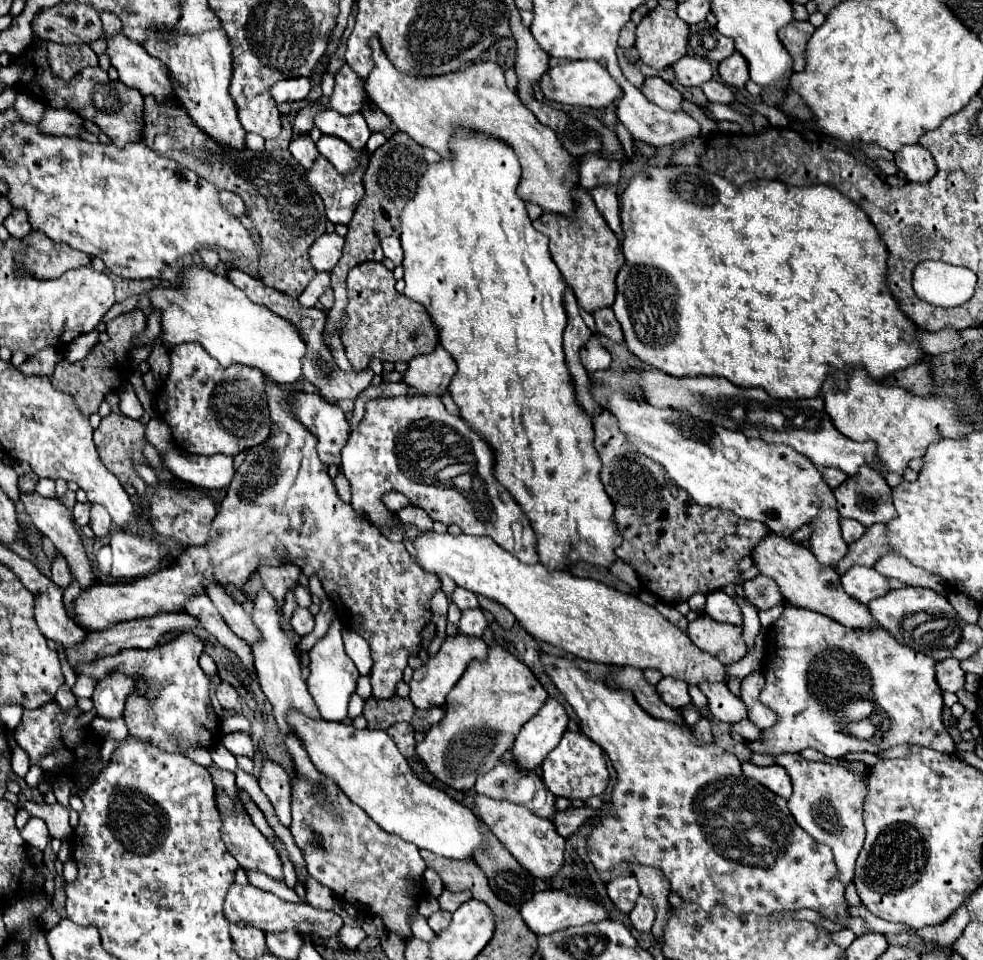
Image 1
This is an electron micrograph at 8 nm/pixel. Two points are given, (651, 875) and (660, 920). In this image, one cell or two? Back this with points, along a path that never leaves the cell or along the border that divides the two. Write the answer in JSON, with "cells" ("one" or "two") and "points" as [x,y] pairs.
{"cells":"one","points":[[661,919]]}

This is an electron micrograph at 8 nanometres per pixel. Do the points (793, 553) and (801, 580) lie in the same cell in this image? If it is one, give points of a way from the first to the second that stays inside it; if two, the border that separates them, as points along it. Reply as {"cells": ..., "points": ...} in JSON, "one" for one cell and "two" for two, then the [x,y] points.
{"cells":"one","points":[[806,583]]}

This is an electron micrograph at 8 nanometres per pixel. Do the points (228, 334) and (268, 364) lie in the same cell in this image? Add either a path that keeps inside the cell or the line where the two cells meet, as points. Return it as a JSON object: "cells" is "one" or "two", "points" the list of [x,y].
{"cells":"one","points":[[268,361]]}

